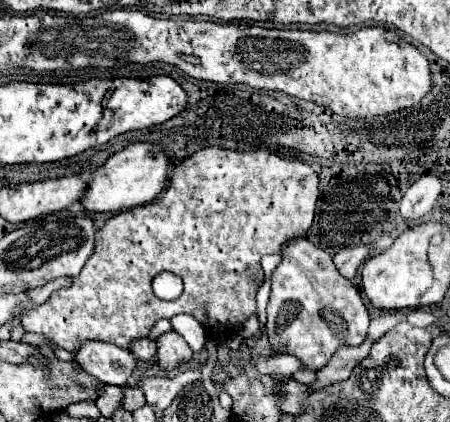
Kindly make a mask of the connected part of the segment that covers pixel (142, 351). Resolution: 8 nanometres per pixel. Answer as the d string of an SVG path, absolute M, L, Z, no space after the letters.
M139 338L133 342L133 354L135 358L141 358L141 360L149 360L157 354L157 340L151 340L151 338Z

